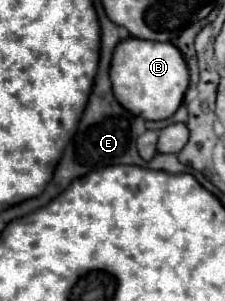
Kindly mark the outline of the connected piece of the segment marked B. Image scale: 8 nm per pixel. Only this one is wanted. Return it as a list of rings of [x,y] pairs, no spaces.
[[[130,37],[116,45],[110,65],[110,81],[112,93],[124,109],[150,121],[162,121],[172,117],[182,105],[190,75],[188,65],[176,45]]]

